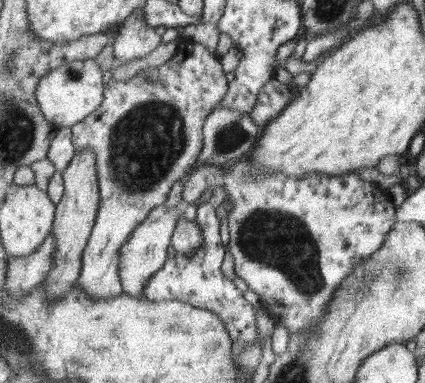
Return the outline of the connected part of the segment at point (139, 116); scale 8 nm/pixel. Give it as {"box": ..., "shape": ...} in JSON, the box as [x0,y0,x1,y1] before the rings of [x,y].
{"box":[72,40,229,300],"shape":[[[184,40],[180,41],[177,46],[176,54],[174,54],[170,60],[154,69],[146,68],[138,72],[133,78],[126,79],[126,81],[113,79],[107,81],[108,86],[105,91],[105,99],[104,102],[102,102],[102,106],[100,106],[95,113],[92,113],[92,115],[86,118],[86,120],[72,127],[72,135],[74,135],[72,141],[74,141],[74,147],[76,147],[76,154],[80,151],[84,151],[84,149],[92,149],[92,151],[97,153],[98,164],[96,165],[98,165],[98,185],[101,186],[101,208],[97,215],[97,223],[94,226],[90,240],[88,241],[88,246],[86,246],[85,253],[83,254],[83,270],[76,287],[86,290],[86,293],[91,298],[98,298],[99,300],[120,296],[124,293],[125,287],[123,286],[121,276],[122,255],[120,254],[120,250],[128,244],[128,240],[130,240],[130,236],[133,235],[134,230],[146,221],[150,212],[169,199],[173,186],[195,169],[204,149],[203,128],[204,124],[206,124],[206,119],[214,112],[214,107],[218,106],[218,104],[225,99],[229,90],[229,82],[228,79],[226,79],[224,69],[222,69],[220,57],[212,53],[205,45],[192,40],[191,43],[186,43]]]}

